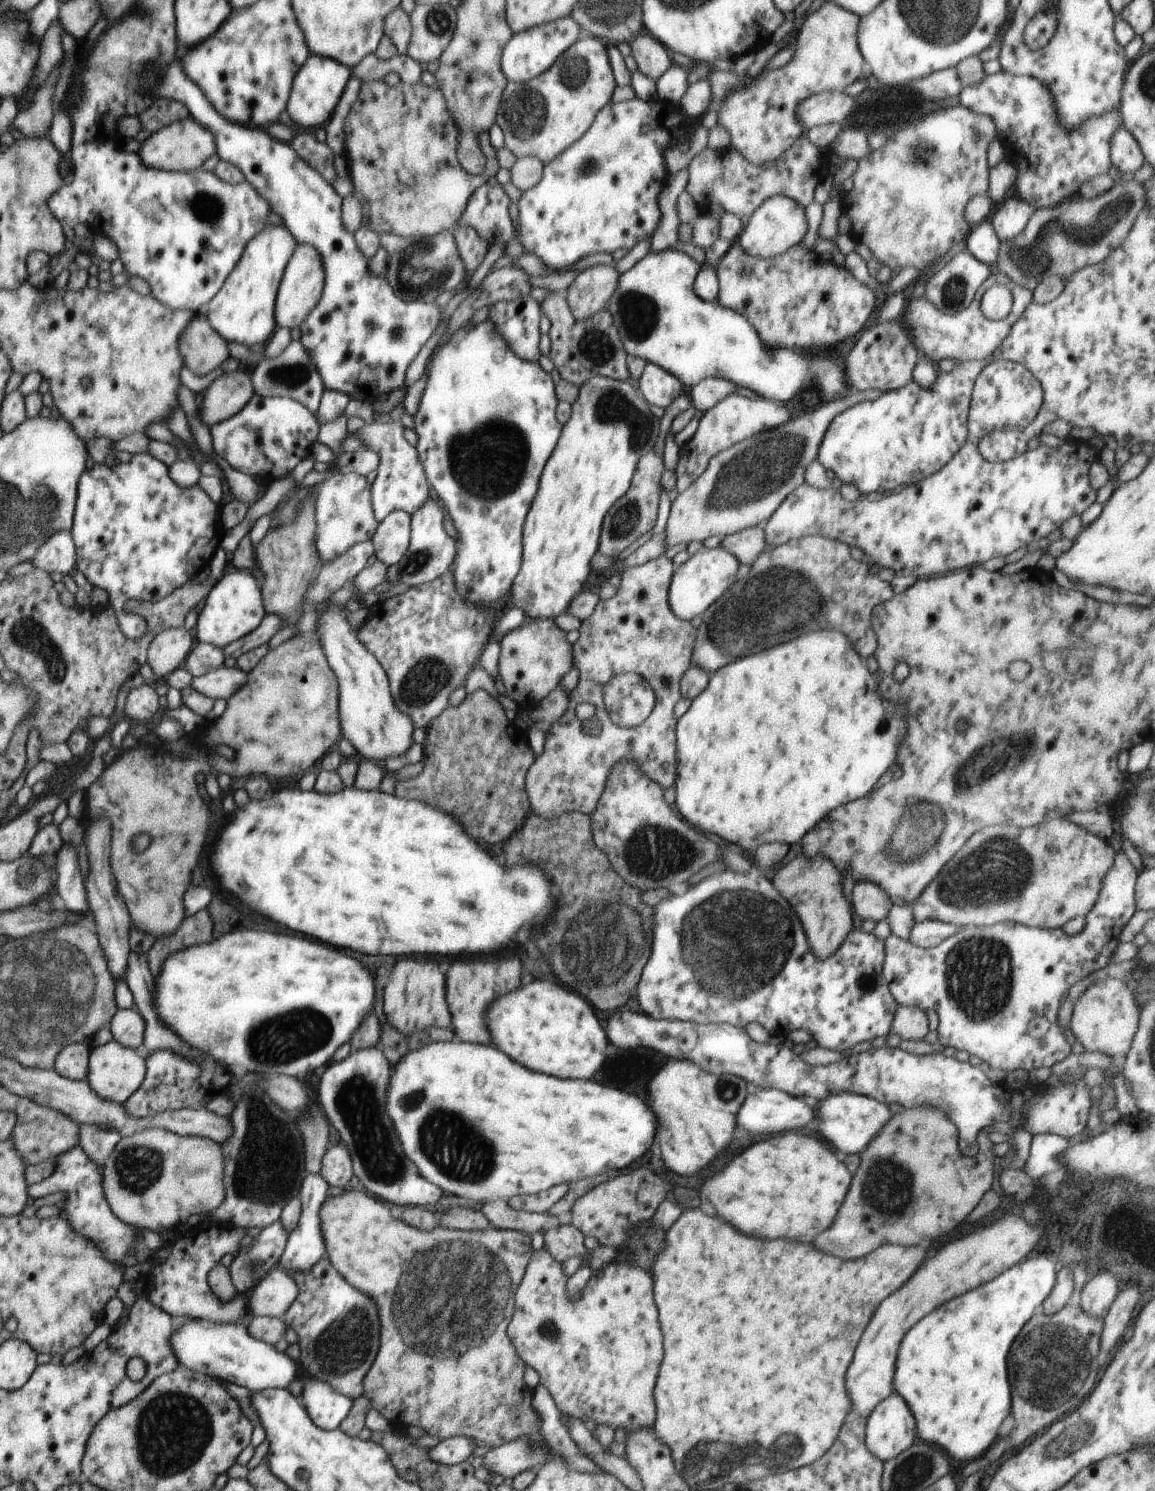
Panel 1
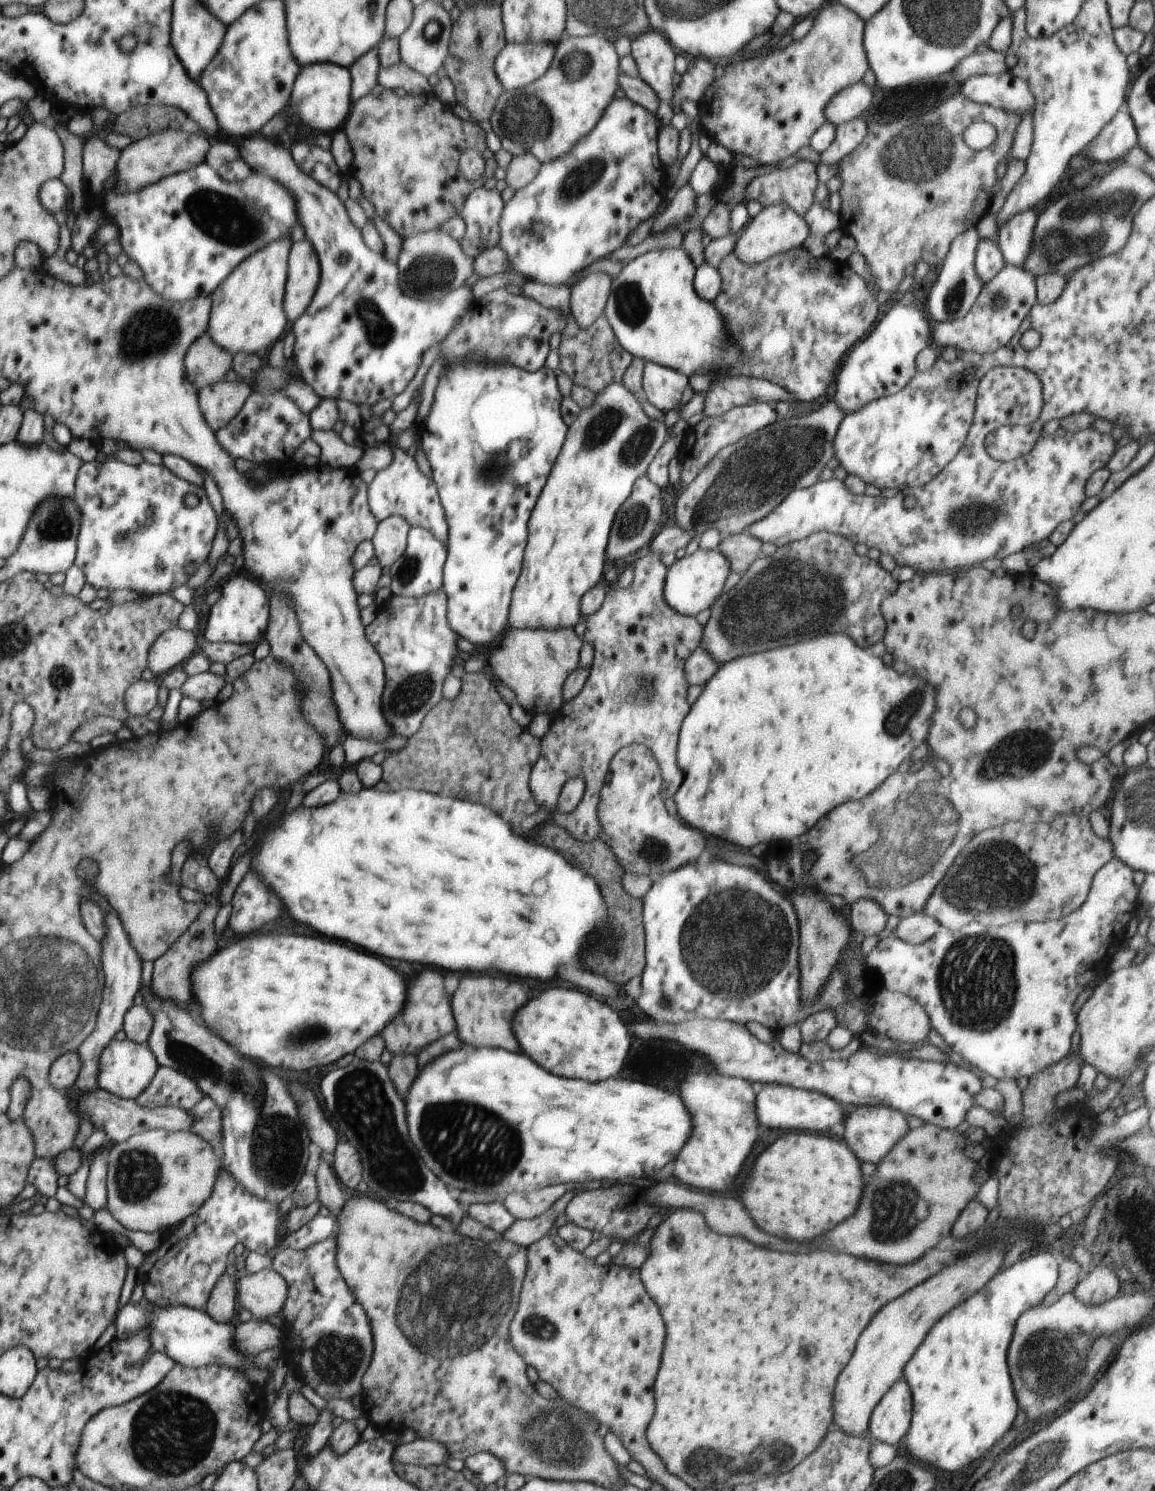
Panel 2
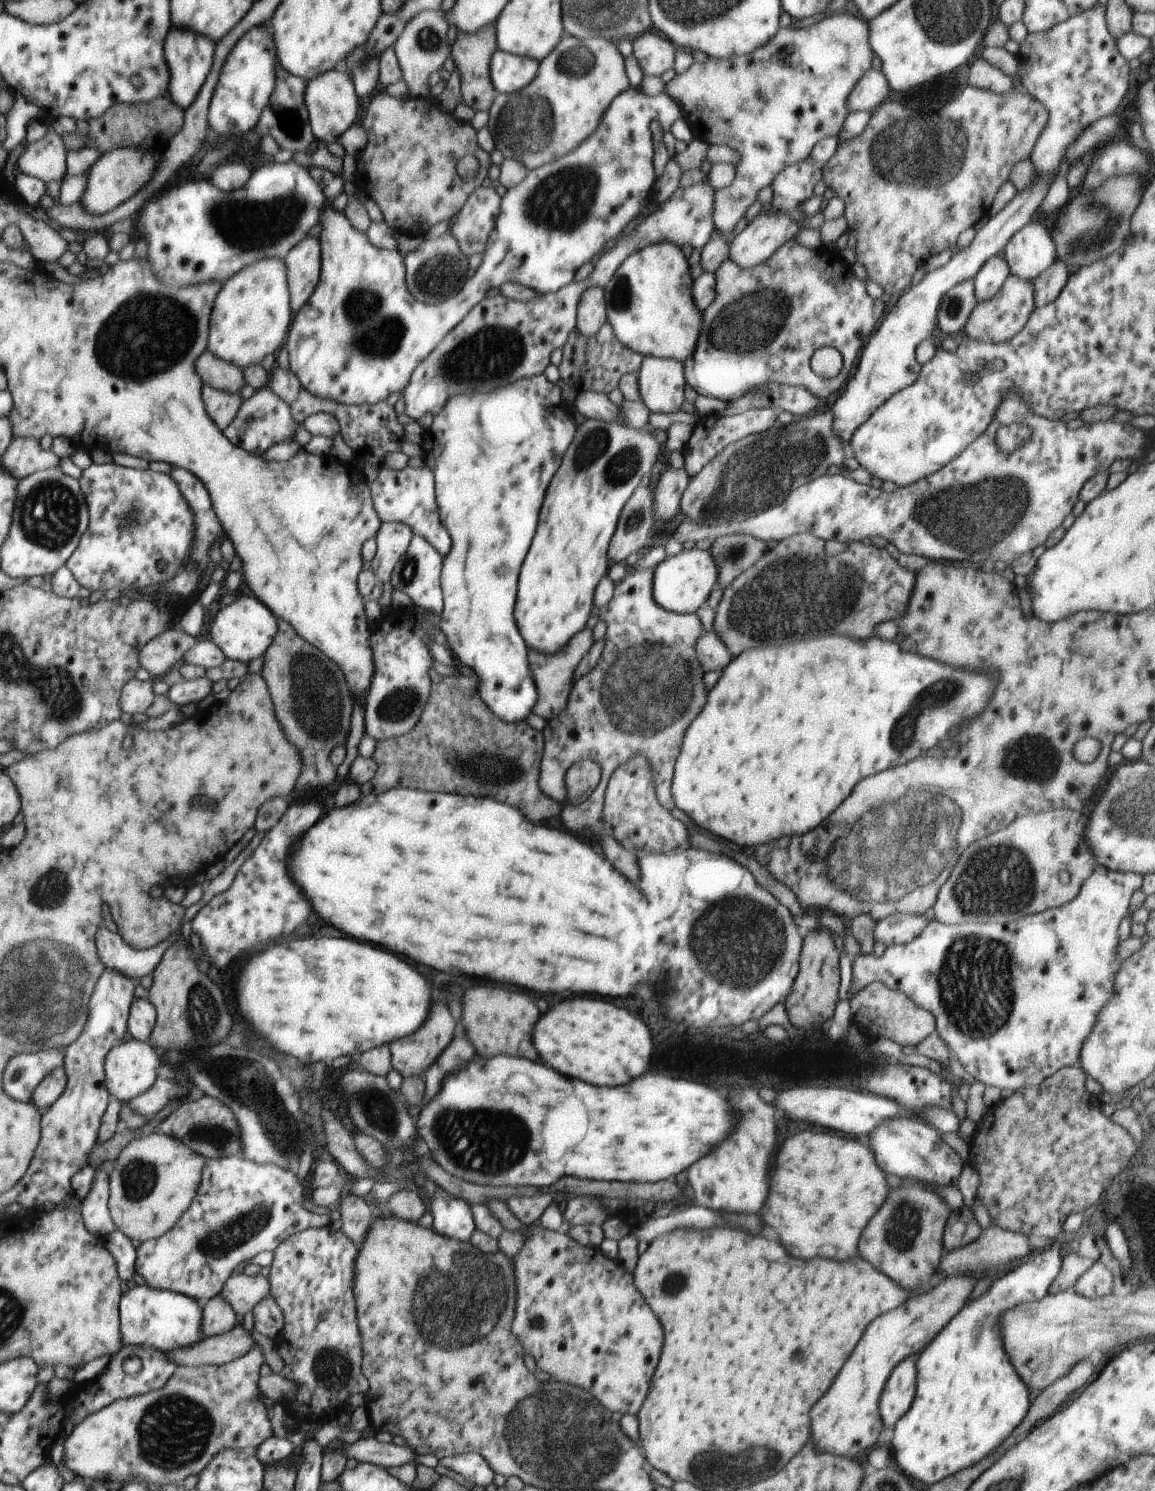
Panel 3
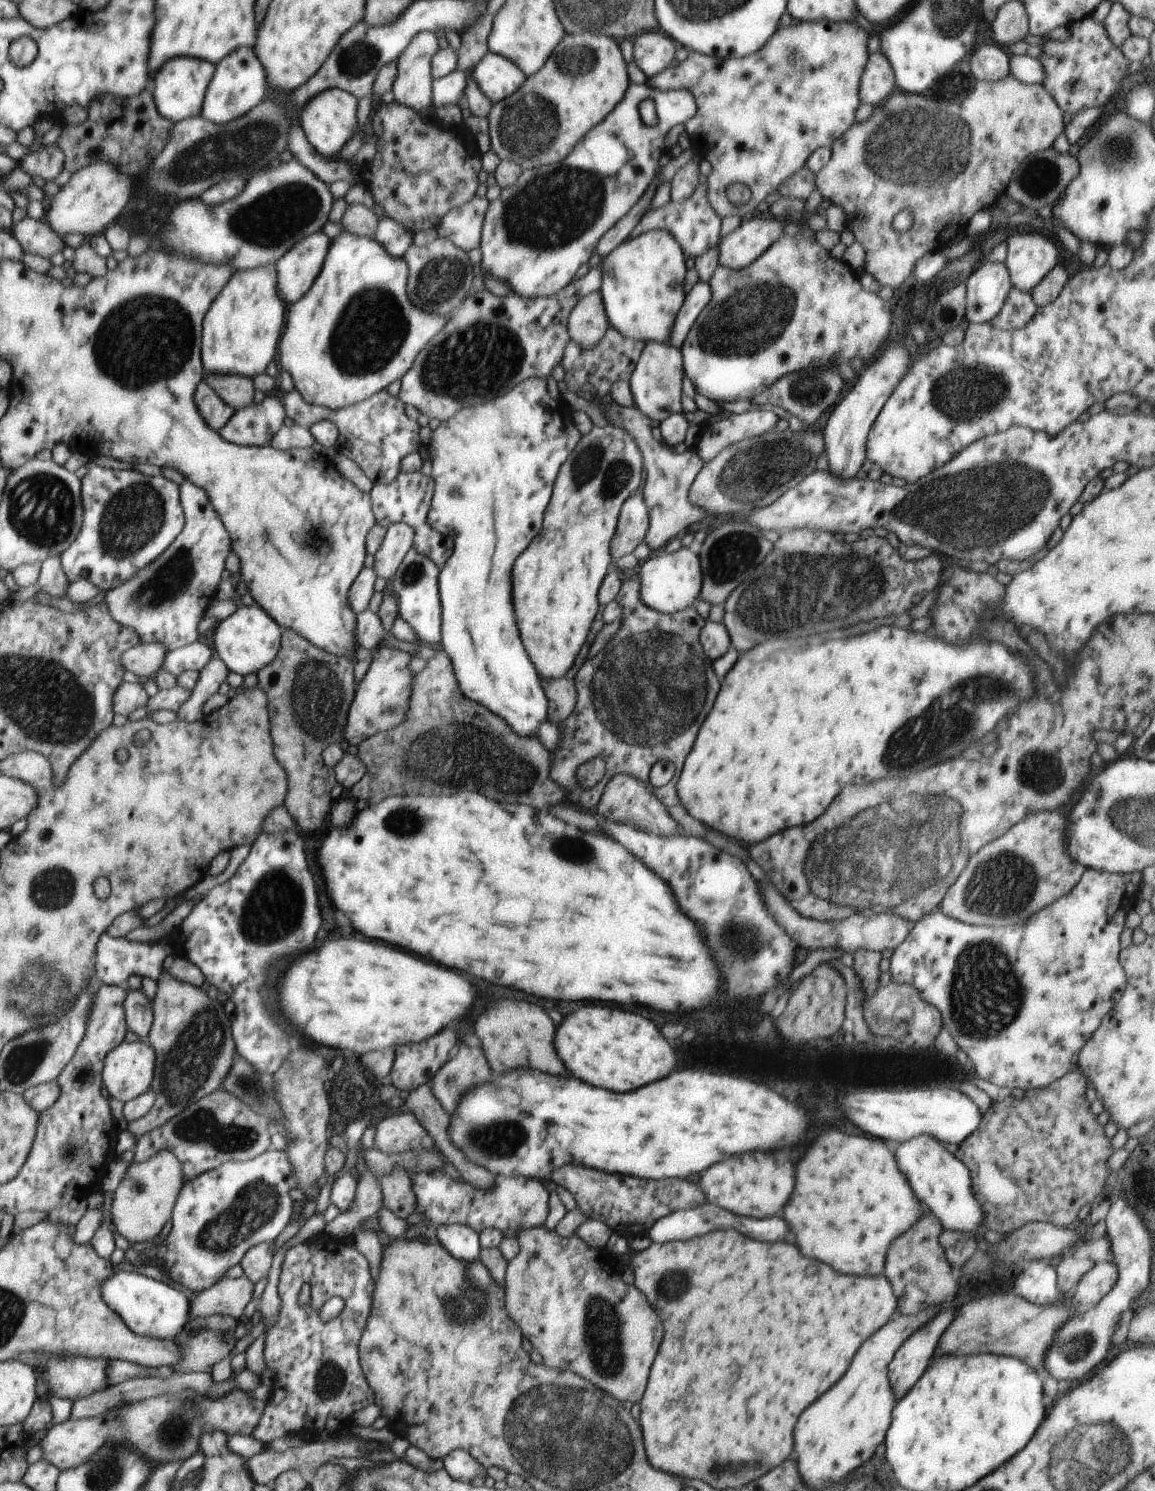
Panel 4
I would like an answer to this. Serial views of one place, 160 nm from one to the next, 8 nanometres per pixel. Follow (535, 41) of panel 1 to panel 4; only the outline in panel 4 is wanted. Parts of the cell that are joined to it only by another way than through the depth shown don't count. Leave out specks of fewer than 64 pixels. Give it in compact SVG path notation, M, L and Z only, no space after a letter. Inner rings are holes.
M489 51L471 71L478 90L482 90L492 104L509 98L527 80L514 62Z

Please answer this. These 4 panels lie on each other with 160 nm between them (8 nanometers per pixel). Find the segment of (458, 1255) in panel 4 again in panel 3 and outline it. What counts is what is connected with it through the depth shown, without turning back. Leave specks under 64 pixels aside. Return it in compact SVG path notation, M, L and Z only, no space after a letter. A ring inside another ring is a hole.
M422 1174L414 1176L414 1184L430 1200L432 1228L457 1241L469 1241L473 1230L476 1229L471 1206L462 1199L451 1197L443 1188L430 1182Z

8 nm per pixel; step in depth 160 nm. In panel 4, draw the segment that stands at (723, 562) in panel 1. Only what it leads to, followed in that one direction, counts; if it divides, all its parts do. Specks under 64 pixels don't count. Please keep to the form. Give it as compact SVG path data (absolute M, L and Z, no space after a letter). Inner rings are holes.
M682 547L677 552L671 554L662 554L662 556L655 556L655 554L647 559L642 570L640 570L641 590L640 597L642 602L649 608L660 613L676 613L686 608L696 605L701 594L701 587L703 584L702 570L700 567L699 556L694 554L688 547Z

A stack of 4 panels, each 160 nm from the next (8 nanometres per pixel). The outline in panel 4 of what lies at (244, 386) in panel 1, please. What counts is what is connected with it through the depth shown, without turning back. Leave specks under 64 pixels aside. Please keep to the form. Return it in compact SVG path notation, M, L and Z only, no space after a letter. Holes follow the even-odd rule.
M202 380L196 388L194 401L206 424L214 431L220 431L235 414L235 410L225 404L220 396Z

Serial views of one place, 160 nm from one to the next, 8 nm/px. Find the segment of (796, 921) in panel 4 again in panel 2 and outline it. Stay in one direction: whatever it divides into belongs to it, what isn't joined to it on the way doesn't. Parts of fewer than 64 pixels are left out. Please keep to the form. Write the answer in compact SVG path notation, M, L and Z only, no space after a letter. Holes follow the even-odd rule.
M925 913L914 914L913 916L903 916L900 924L896 926L896 930L892 932L896 938L904 940L912 945L922 944L926 940L930 940L936 932L938 932L940 924L936 919L930 918Z

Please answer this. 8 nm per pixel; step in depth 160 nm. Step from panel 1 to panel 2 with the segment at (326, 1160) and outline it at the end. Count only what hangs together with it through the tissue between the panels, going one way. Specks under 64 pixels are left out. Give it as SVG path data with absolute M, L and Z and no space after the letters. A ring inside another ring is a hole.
M350 1142L338 1144L334 1152L332 1166L340 1183L350 1188L350 1190L356 1189L362 1181L362 1160L358 1150Z

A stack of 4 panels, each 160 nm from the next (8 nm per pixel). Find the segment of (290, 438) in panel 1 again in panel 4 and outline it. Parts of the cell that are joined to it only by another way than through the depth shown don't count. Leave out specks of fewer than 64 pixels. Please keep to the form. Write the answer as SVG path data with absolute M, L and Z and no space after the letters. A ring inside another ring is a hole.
M267 396L260 404L239 409L219 431L221 438L236 445L266 447L285 424L283 402Z

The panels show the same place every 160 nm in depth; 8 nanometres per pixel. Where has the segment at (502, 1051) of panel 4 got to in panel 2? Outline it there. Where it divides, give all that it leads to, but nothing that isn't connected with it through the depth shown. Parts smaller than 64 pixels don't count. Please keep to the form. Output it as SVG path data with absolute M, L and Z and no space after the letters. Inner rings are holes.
M462 976L458 990L452 996L452 1012L456 1018L456 1032L464 1044L478 1046L504 1046L506 1050L520 1052L518 1042L510 1036L510 1018L526 1002L526 992L520 982L512 978L492 978L492 976Z

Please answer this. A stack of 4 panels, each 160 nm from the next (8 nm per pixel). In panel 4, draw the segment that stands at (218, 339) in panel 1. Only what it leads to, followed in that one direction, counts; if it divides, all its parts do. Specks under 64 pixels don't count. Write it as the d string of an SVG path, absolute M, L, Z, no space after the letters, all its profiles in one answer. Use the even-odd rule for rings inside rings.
M215 373L204 375L204 380L235 411L253 403L255 387L250 378Z

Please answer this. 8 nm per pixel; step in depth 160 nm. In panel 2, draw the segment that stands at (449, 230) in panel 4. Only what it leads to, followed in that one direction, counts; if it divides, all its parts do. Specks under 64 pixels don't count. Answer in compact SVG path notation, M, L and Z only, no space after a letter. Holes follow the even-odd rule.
M481 187L467 197L460 213L466 226L466 235L459 243L471 260L499 244L499 221L504 204L496 189Z

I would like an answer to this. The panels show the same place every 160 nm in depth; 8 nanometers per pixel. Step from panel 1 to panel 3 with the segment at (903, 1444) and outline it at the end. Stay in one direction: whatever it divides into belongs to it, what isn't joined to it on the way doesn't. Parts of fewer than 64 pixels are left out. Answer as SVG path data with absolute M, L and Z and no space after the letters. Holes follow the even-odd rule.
M919 1353L898 1362L886 1381L879 1400L879 1415L884 1429L894 1429L894 1424L910 1410L916 1396L916 1361Z

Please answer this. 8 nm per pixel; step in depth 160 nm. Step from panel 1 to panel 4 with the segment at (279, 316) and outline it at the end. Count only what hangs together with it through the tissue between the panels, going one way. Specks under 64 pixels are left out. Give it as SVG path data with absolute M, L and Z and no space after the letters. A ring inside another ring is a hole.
M323 231L298 242L275 265L281 297L288 306L301 300L322 271L331 239Z

